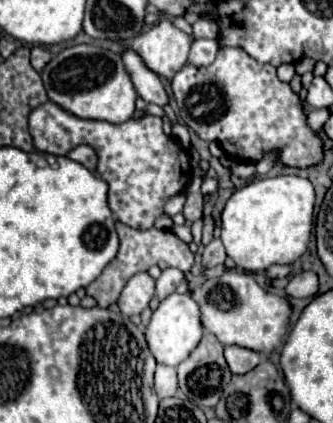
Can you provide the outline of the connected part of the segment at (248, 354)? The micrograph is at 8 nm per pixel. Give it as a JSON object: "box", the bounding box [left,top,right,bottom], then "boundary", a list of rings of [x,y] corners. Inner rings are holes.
{"box":[225,346,261,374],"boundary":[[[225,346],[225,360],[233,374],[247,374],[259,364],[261,356],[259,352],[253,352],[241,346]]]}

